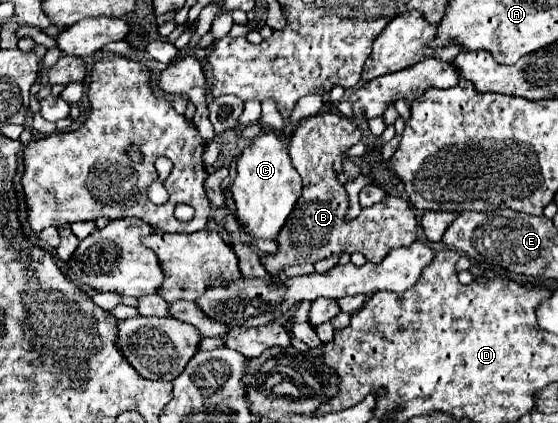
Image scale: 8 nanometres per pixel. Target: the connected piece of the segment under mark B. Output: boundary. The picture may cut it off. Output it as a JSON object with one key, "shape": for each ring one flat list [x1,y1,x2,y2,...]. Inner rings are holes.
{"shape":[[332,111,312,115,296,125,290,137,290,157,300,177,306,177,306,189,294,205,290,219,286,219,282,231,278,233,278,251,260,257,270,275,278,277,278,273,288,265,318,263,340,253,362,253,370,263,380,263,390,249,408,247,412,241,416,241,418,217,414,213,414,207,408,205,408,201,402,197,386,195,380,203,364,207,356,219,346,219,348,195,346,187,338,181,334,161,352,145,356,145,360,137,360,127,356,127,344,115]]}

